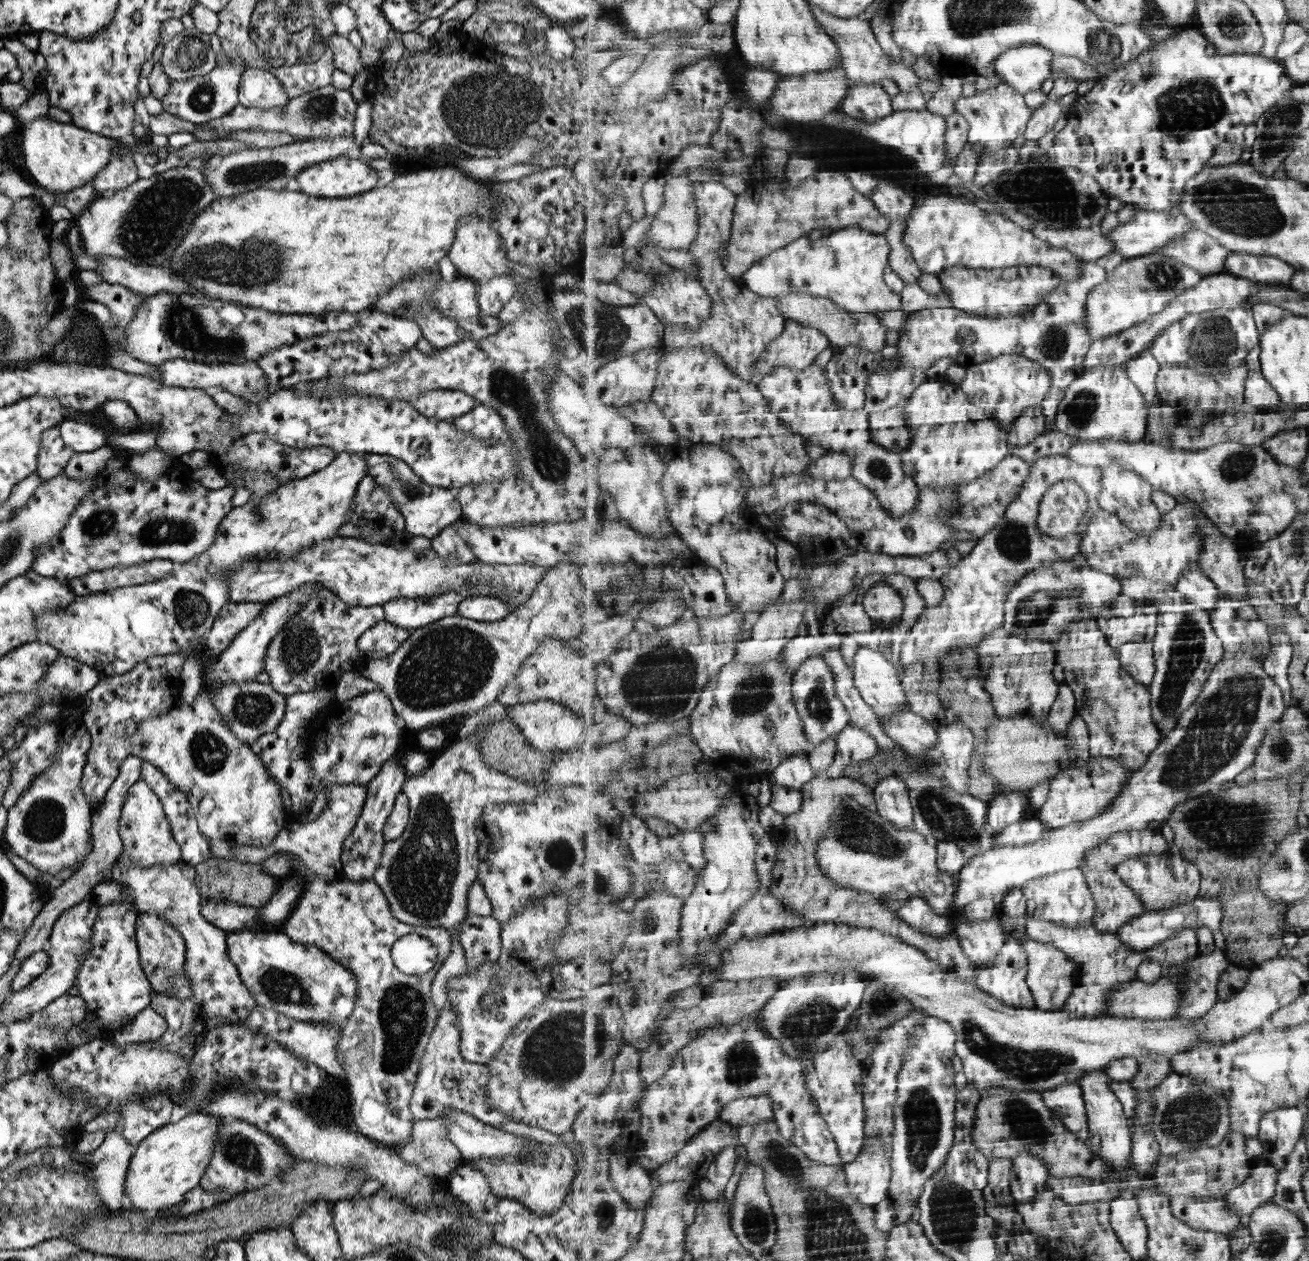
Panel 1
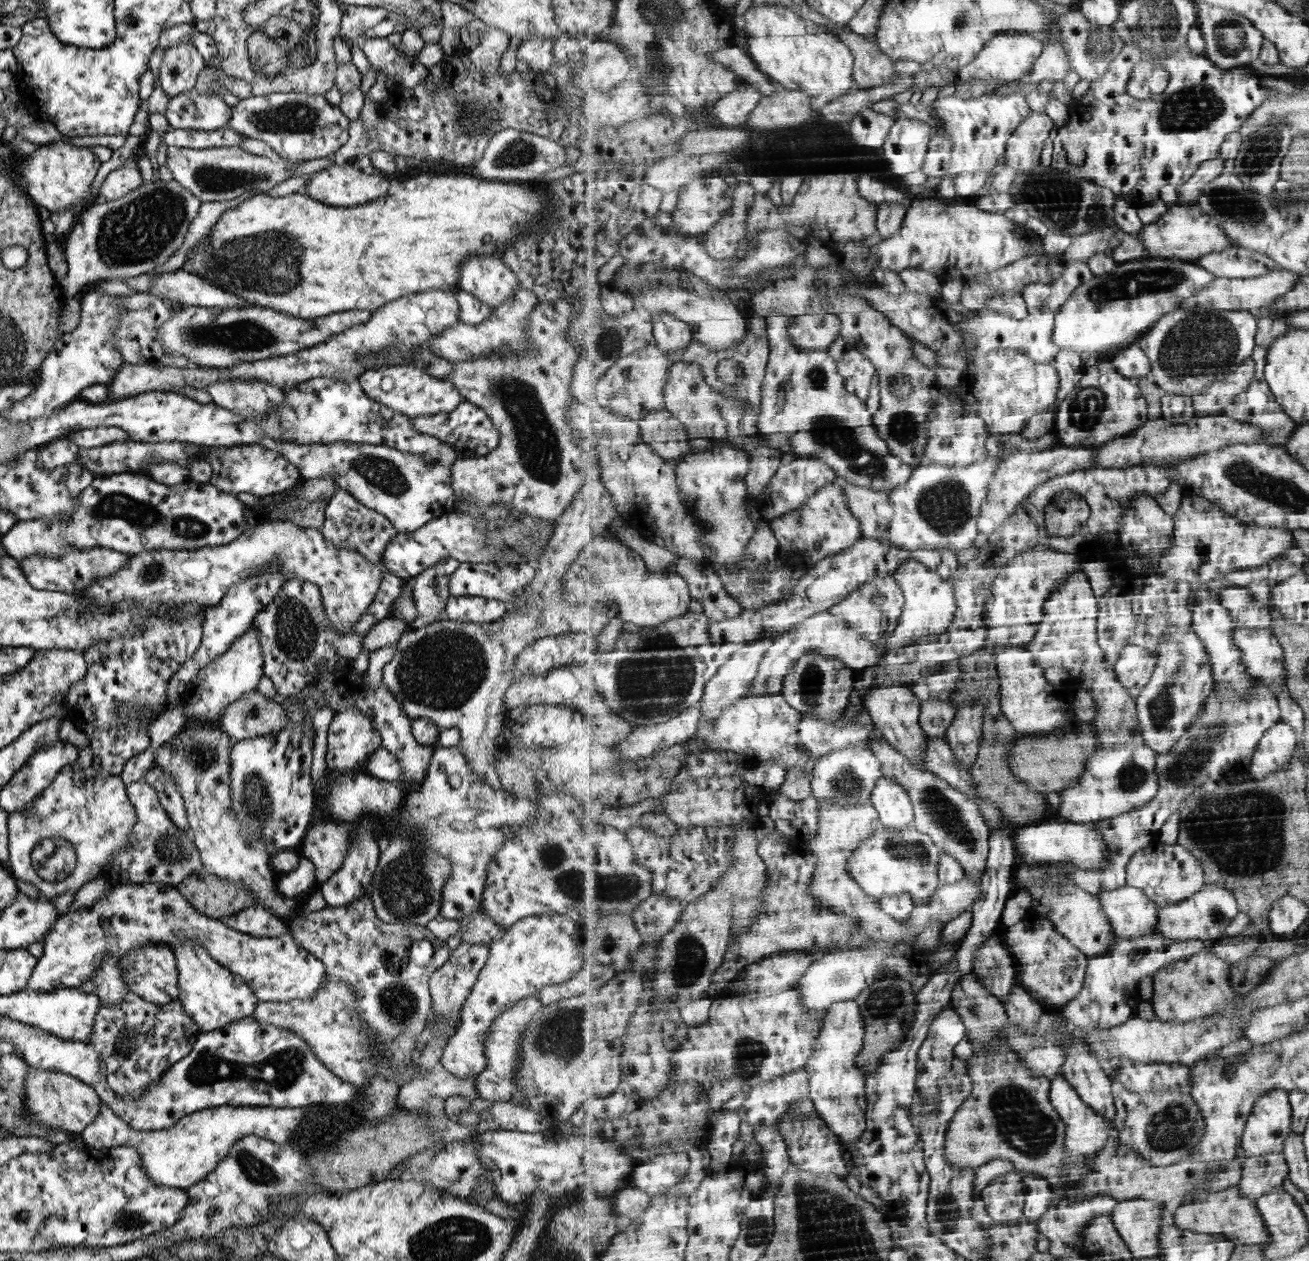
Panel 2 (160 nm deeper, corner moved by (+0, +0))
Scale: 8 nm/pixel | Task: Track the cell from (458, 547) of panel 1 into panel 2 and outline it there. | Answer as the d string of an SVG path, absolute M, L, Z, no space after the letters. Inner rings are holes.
M444 558L410 578L411 596L416 614L427 623L439 621L448 597L449 575L460 562Z

